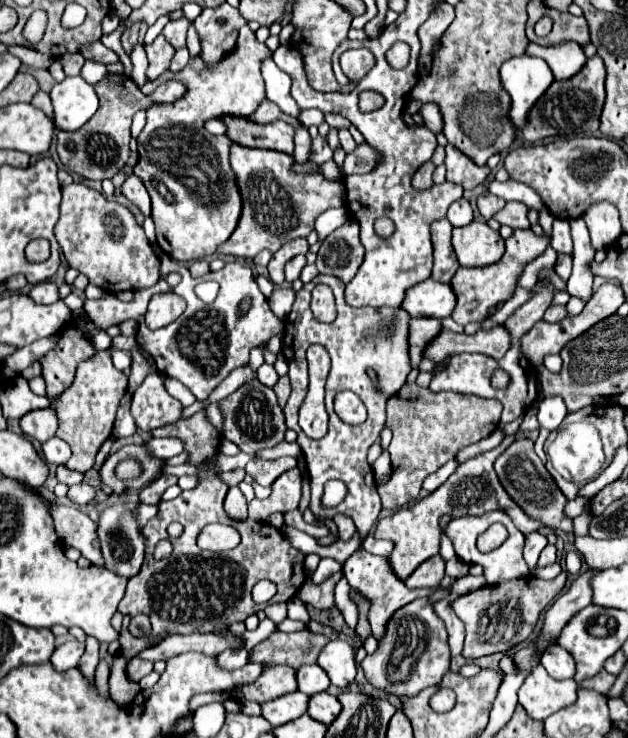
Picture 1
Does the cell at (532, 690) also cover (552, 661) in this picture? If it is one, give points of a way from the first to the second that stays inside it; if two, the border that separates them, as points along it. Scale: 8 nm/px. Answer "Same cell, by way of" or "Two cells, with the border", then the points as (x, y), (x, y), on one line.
Two cells, with the border (540, 663), (542, 666), (544, 666), (546, 672), (548, 672), (548, 674), (552, 678), (555, 678), (556, 680), (574, 679)

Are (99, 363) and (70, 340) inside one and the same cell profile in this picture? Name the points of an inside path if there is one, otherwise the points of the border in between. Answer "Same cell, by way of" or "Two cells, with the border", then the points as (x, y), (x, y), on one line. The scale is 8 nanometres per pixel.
Two cells, with the border (51, 401), (61, 397), (74, 383), (77, 367), (80, 365), (80, 362), (91, 358), (98, 350)

